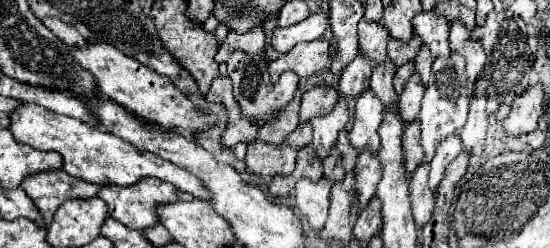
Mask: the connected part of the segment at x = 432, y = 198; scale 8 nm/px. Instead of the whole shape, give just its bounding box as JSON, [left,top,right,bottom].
[410,163,436,225]

